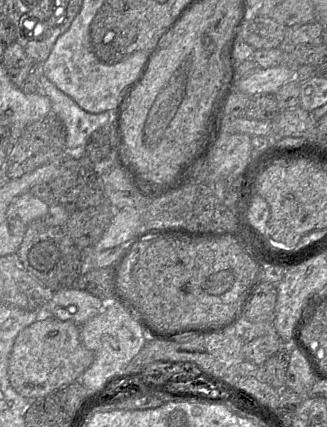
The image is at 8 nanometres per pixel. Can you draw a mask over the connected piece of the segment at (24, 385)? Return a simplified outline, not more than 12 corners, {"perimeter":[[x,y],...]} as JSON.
{"perimeter":[[41,316],[16,337],[12,387],[41,399],[93,363],[80,325]]}

